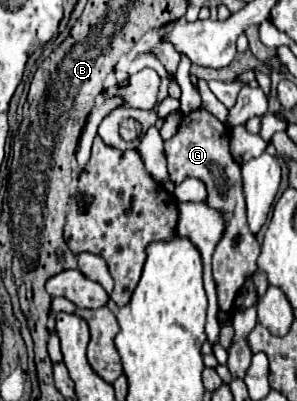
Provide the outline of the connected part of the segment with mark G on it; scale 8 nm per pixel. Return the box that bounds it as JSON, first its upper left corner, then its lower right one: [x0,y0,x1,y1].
[164,110,260,312]

